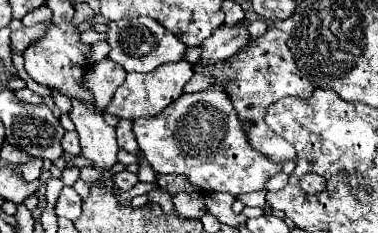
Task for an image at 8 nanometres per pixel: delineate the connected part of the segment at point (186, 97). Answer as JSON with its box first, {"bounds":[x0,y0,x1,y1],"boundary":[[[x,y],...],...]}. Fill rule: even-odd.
{"bounds":[135,86,281,196],"boundary":[[[209,86],[203,92],[183,94],[155,118],[135,118],[135,138],[145,158],[155,160],[159,174],[183,174],[197,190],[231,192],[233,196],[261,190],[281,166],[255,150],[233,108],[225,86]]]}

